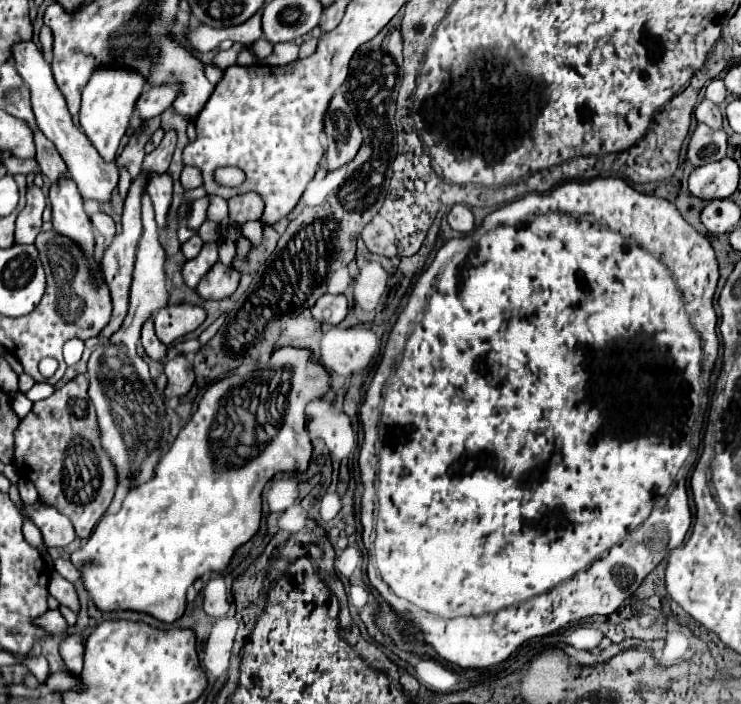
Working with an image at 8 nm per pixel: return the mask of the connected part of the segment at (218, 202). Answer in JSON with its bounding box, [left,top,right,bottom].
[207,195,227,221]

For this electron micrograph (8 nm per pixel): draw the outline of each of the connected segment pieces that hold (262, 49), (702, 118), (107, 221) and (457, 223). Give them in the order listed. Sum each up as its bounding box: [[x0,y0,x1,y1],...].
[[253,39,273,59],[695,99,723,129],[89,213,115,243],[447,205,475,233]]

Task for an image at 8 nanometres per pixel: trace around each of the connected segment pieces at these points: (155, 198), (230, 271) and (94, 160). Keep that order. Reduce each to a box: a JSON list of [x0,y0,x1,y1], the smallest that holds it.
[[147,175,173,229],[197,261,241,299],[13,41,119,203]]

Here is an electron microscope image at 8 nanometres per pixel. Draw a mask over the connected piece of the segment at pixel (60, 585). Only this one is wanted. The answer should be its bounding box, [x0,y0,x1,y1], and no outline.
[49,571,79,613]

